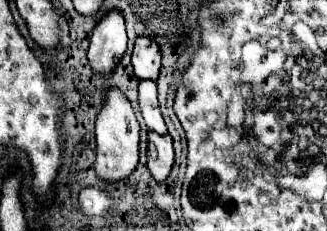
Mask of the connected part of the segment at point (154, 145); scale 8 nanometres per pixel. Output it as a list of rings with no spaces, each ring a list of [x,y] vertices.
[[[153,130],[147,132],[149,138],[149,170],[157,182],[167,180],[171,166],[173,166],[173,142],[169,134],[157,134]]]

